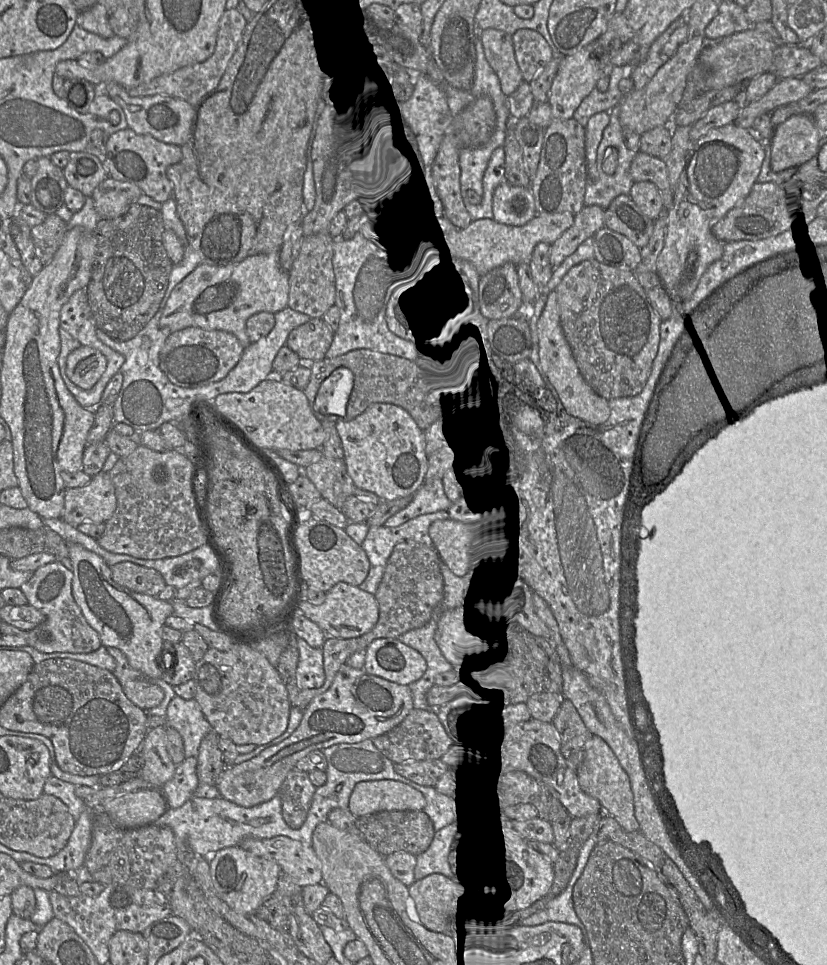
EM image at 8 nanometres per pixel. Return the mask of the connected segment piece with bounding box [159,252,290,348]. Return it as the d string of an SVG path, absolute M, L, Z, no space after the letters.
M279 252L252 255L241 262L226 266L212 266L200 263L173 288L164 307L159 326L169 328L171 332L188 327L226 331L233 334L241 345L246 348L251 343L246 332L247 319L259 312L275 314L288 307L289 290L289 271L282 268Z

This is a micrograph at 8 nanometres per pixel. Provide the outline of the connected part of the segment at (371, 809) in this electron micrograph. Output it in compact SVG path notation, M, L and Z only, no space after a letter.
M395 780L359 782L349 800L349 810L357 819L383 811L421 811L425 805L420 791Z

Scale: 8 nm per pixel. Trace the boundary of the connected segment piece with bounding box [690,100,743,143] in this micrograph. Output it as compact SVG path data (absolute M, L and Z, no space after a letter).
M732 100L711 108L702 119L691 127L690 139L692 143L713 129L735 122L742 105L743 103L740 100Z

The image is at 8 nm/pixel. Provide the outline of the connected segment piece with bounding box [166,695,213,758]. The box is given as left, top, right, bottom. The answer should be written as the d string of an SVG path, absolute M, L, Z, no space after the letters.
M174 696L167 707L167 726L176 729L184 743L185 757L197 757L203 738L213 727L205 718L199 703Z

